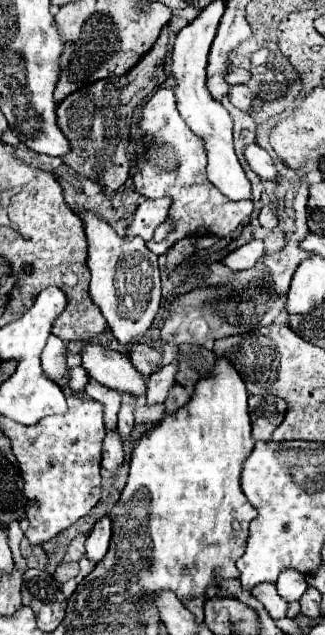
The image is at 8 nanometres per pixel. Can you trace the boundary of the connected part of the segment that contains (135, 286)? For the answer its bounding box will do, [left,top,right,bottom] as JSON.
[80,209,160,347]

